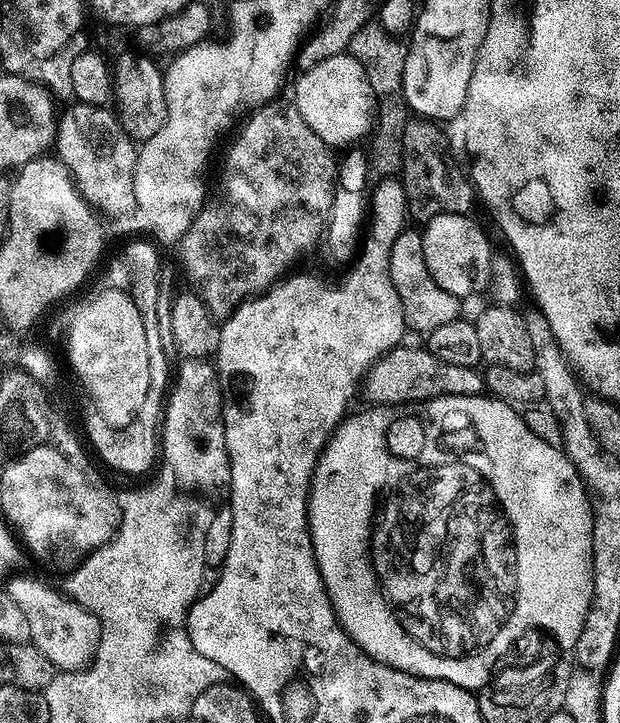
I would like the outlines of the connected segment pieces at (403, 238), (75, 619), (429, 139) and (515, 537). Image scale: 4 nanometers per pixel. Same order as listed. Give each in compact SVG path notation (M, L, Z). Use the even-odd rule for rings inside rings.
M412 226L405 227L403 232L394 238L394 247L390 250L390 282L398 292L398 302L402 306L404 323L415 332L425 334L438 330L438 326L446 326L446 322L461 319L461 297L442 290L438 282L426 270L426 254L422 254L422 235Z
M16 576L6 584L10 598L14 598L14 602L22 606L22 614L26 614L30 643L50 658L53 669L75 672L83 669L95 652L96 641L100 639L100 623L77 600L56 588L36 576Z
M412 118L404 125L404 132L398 138L398 147L402 150L400 172L404 193L413 205L420 204L420 208L413 207L411 219L427 222L436 217L436 213L458 214L463 216L471 213L472 200L474 204L474 189L471 179L460 168L455 168L448 156L443 156L440 147L446 143L446 137L439 132L439 127L422 118Z
M488 394L439 396L427 401L423 406L416 406L408 411L400 406L368 406L365 412L360 412L357 416L355 414L349 415L333 433L332 439L328 441L327 447L321 453L320 461L316 464L316 470L312 475L312 490L308 493L308 529L312 535L316 565L322 574L324 589L328 592L332 608L335 610L336 618L343 626L344 632L355 642L361 652L374 657L379 664L397 668L399 672L409 672L412 676L421 676L431 680L445 680L458 688L479 690L487 685L491 677L488 672L488 664L494 663L496 656L500 656L500 652L504 652L504 648L508 648L509 642L516 636L520 636L520 632L530 630L532 624L544 624L544 629L547 630L553 641L556 639L562 647L570 650L575 649L575 637L582 634L584 615L588 612L588 607L592 601L592 514L594 504L590 499L588 489L584 486L583 478L576 473L576 468L569 462L568 457L561 452L561 449L555 443L553 443L554 445L547 444L538 433L531 432L528 429L527 422L515 411L519 412L511 403L503 402Z

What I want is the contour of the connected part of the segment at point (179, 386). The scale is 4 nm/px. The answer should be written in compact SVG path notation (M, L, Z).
M187 358L181 359L180 373L175 373L174 383L170 388L170 395L166 400L166 411L162 416L162 456L168 459L171 475L176 477L177 485L183 486L188 490L200 490L196 488L216 488L227 485L228 482L228 451L224 449L224 397L220 387L220 377L216 370L215 363L209 362L207 359L203 360L189 360Z

